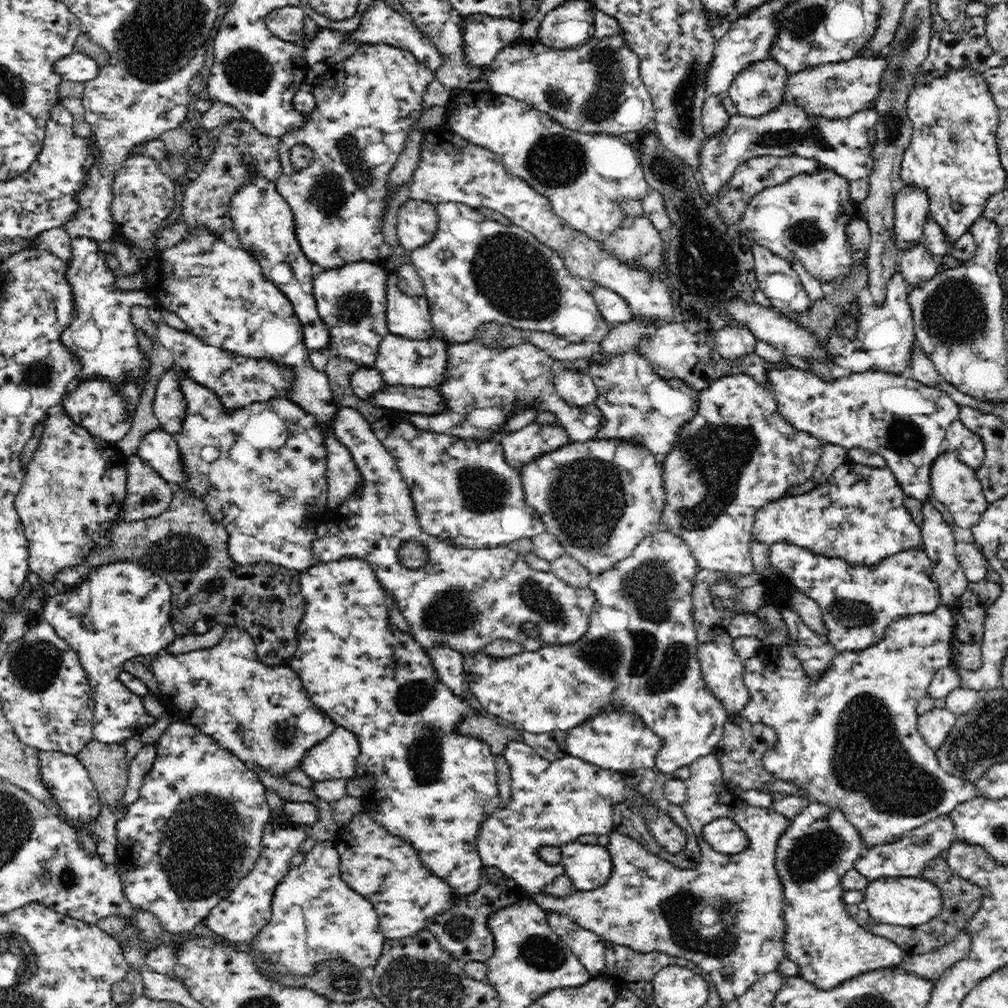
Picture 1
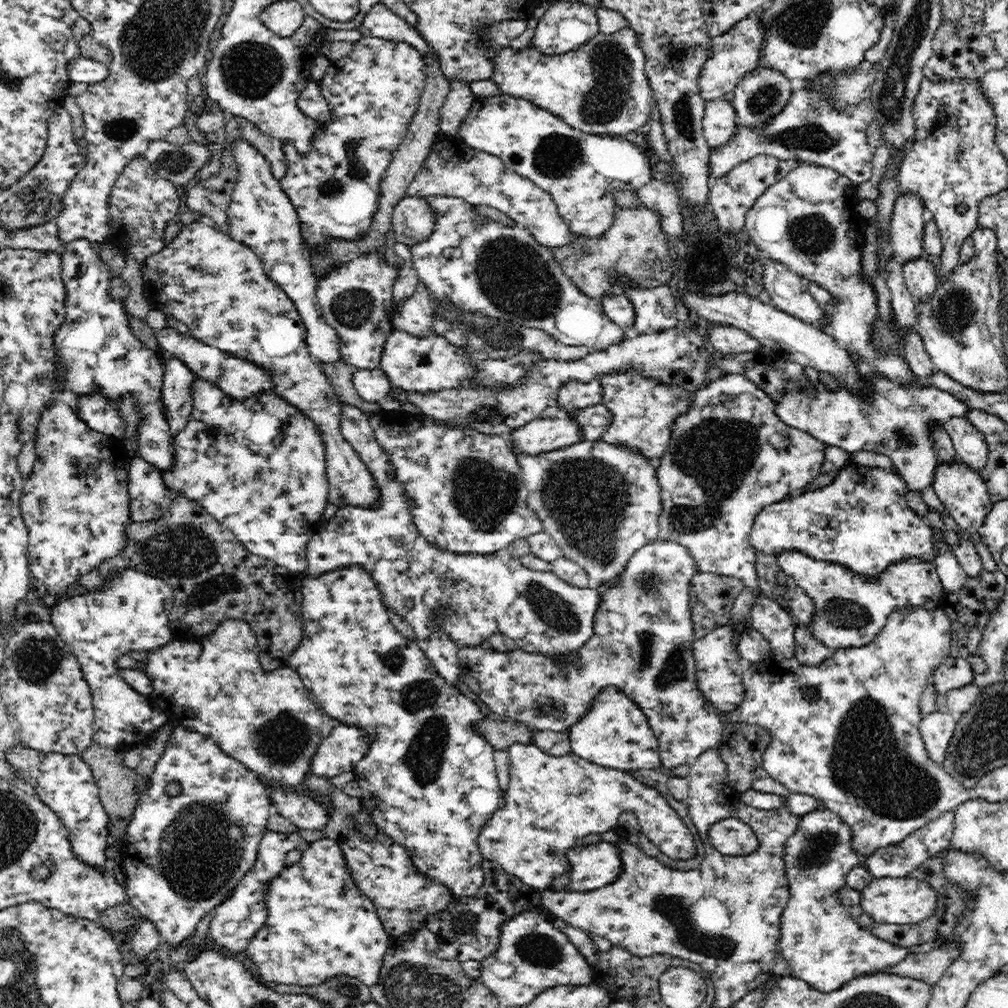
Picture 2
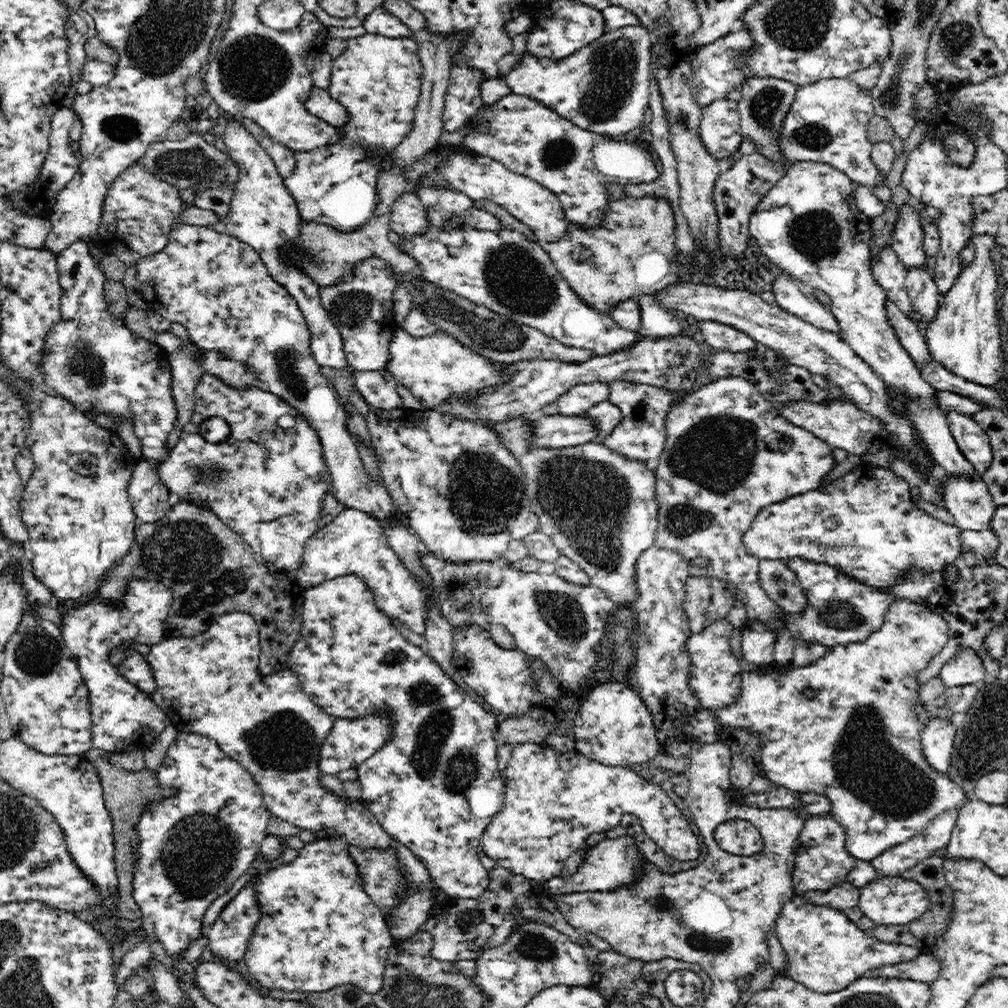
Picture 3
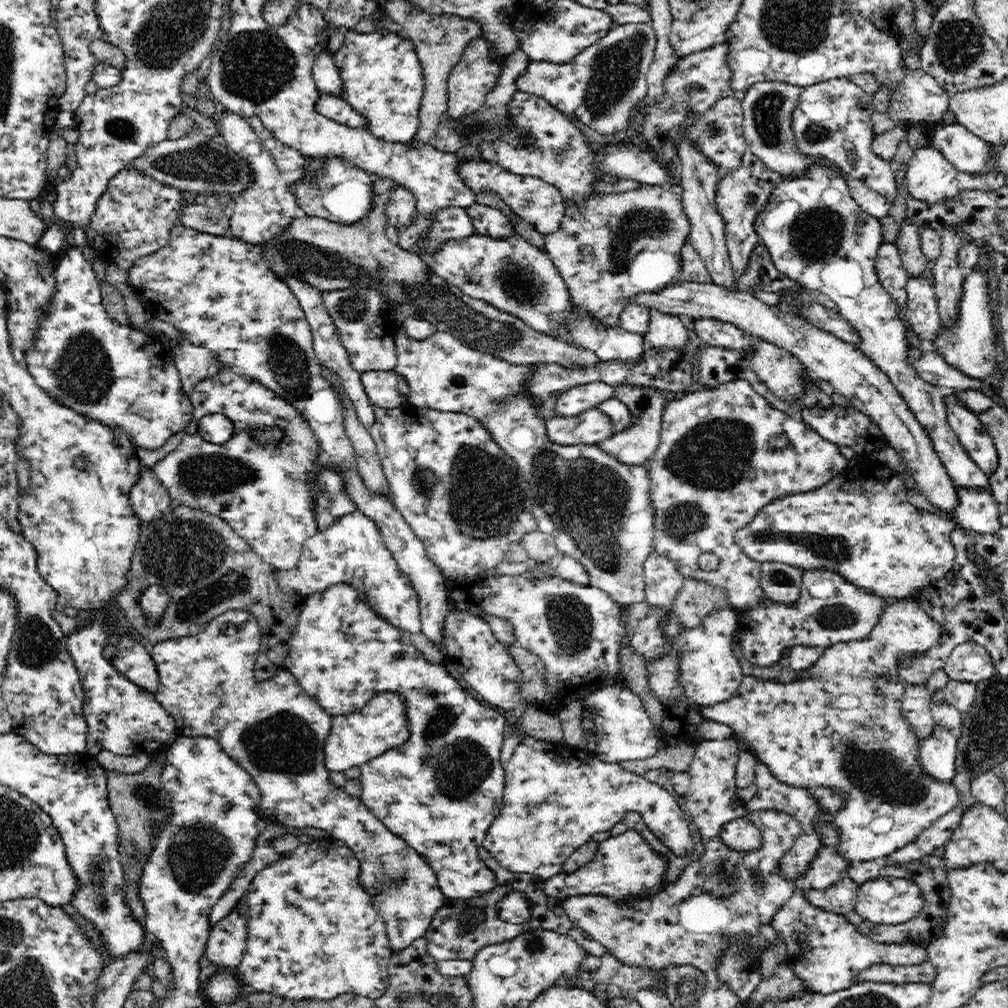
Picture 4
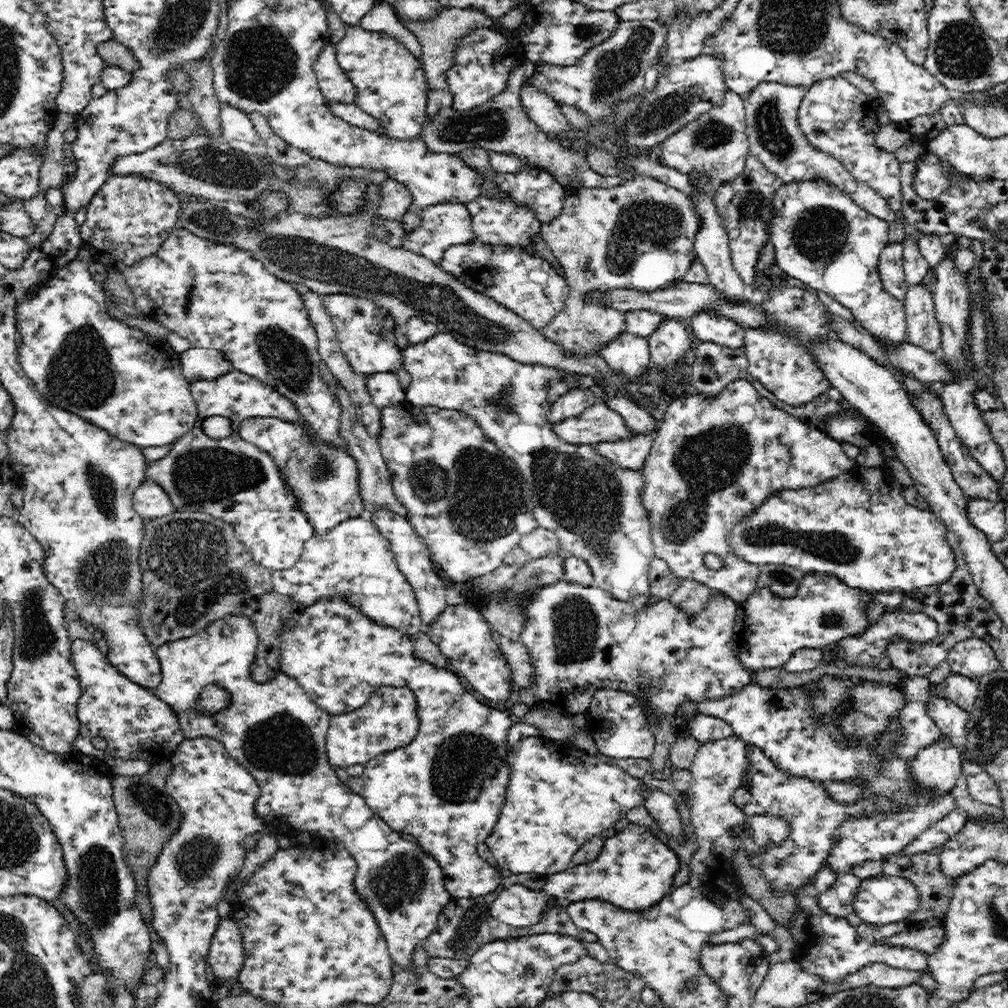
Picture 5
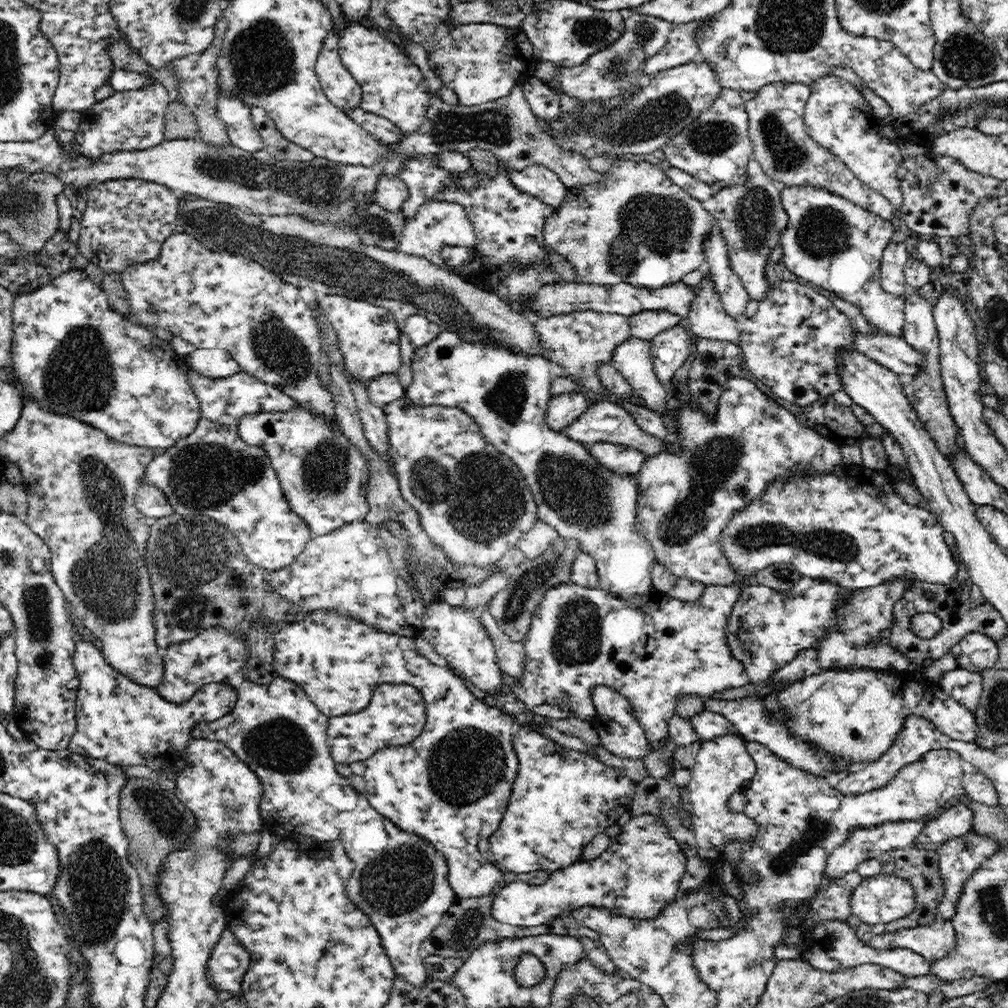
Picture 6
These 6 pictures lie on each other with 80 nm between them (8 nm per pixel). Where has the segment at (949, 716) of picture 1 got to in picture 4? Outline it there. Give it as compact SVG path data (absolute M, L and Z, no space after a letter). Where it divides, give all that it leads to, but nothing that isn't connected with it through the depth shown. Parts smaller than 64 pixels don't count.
M938 726L935 730L926 742L919 744L918 767L930 779L950 785L957 773L958 736Z

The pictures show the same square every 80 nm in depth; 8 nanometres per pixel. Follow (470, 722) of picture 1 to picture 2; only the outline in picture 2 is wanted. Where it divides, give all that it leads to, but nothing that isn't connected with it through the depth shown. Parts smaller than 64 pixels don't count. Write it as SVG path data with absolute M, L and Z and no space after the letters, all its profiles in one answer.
M482 719L475 726L480 735L484 735L496 750L508 750L512 744L530 744L534 740L534 730L530 730L523 722L514 720L497 721Z

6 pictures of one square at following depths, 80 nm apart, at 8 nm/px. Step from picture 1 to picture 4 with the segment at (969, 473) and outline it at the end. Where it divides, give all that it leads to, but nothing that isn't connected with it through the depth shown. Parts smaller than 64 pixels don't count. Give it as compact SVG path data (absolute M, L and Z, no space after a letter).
M959 488L960 506L957 518L964 528L982 535L996 534L1002 527L1002 507L993 495L980 489Z

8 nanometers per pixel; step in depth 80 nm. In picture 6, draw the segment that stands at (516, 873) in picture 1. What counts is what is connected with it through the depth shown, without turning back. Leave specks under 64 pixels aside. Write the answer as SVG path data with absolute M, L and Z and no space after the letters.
M523 716L516 721L513 744L519 758L519 773L513 782L508 810L499 829L489 838L494 863L516 874L558 870L580 861L592 838L617 824L617 820L630 810L634 798L634 781L622 776L618 770L600 764L593 756L569 750L544 736L543 728L552 724L550 719L533 720Z

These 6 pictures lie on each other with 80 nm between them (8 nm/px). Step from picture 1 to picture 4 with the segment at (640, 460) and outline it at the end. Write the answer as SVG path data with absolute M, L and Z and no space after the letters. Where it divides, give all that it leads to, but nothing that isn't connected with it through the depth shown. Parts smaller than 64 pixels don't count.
M397 331L395 343L398 351L398 364L396 372L404 376L409 384L410 391L408 392L406 403L418 408L434 408L442 412L459 412L473 416L480 426L488 431L488 436L516 463L519 473L524 478L524 483L527 483L532 494L533 510L531 511L542 532L552 534L555 538L555 543L560 548L561 555L570 556L579 560L590 573L590 586L605 590L612 600L620 604L632 604L634 602L644 601L646 596L646 581L645 581L645 562L648 557L655 551L654 546L654 508L648 501L648 472L647 468L642 466L625 466L610 455L604 453L598 445L572 445L567 446L554 442L548 436L546 421L548 416L544 413L545 401L544 398L535 398L535 394L530 390L530 383L533 376L537 373L537 365L522 365L508 362L503 358L498 358L496 355L484 353L480 350L474 350L472 347L465 345L459 336L454 336L451 333L438 331L437 334L430 336L421 341L407 338L405 332Z

